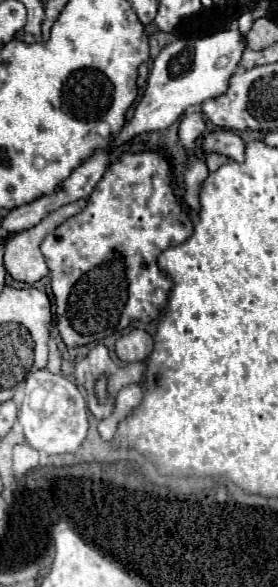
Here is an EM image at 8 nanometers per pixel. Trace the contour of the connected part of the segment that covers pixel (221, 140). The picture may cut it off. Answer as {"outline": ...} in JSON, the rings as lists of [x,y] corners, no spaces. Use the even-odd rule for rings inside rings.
{"outline":[[[224,129],[210,131],[202,137],[202,155],[200,155],[200,159],[206,161],[206,157],[210,153],[220,153],[220,155],[226,155],[234,161],[242,161],[244,153],[246,153],[246,141],[242,137],[238,137],[236,133],[232,133],[232,131],[224,131]]]}

